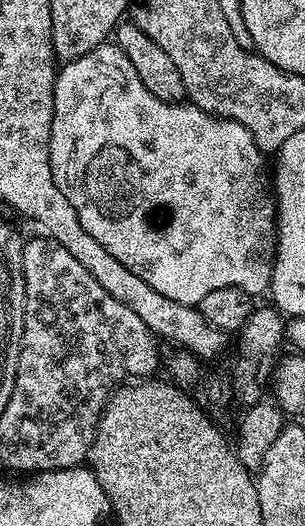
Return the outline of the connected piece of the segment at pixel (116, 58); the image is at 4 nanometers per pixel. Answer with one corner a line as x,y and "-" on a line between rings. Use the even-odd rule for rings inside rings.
105,43
94,47
94,51
86,51
73,61
63,62
56,74
56,86
54,87
54,119
52,120
52,134
50,135
50,163
54,183
66,199
70,199
70,207
78,211
78,219
82,219
82,227
122,267
130,267
138,279
146,279
154,291
166,295
166,299
174,299
174,303
199,306
201,299
218,287
239,287
242,291
253,295
267,290
272,283
272,268
276,258
276,198
273,186
270,184
270,169
264,166
265,154
261,153
258,143
254,143
254,135
242,127
237,121
226,121
223,117
215,117
213,113
202,111
191,103
178,101
163,101
158,95
150,95
138,79
138,71
134,71
130,59
122,55
122,51
115,43

